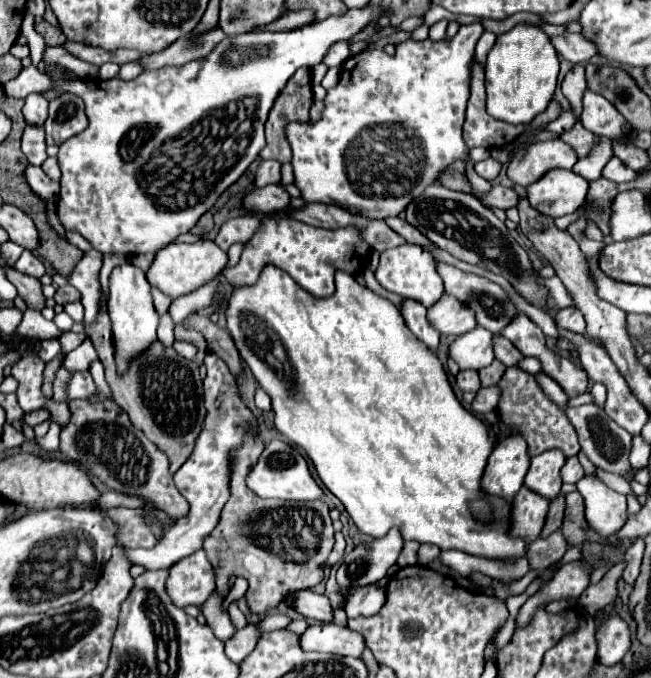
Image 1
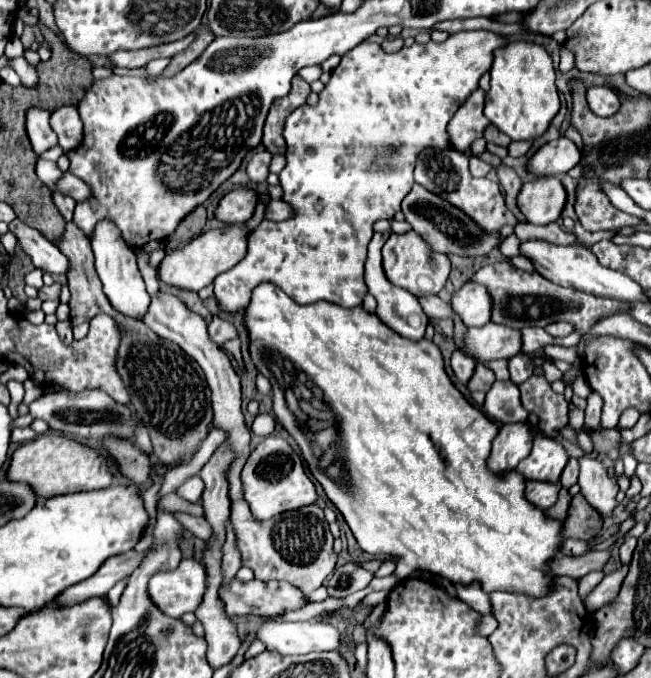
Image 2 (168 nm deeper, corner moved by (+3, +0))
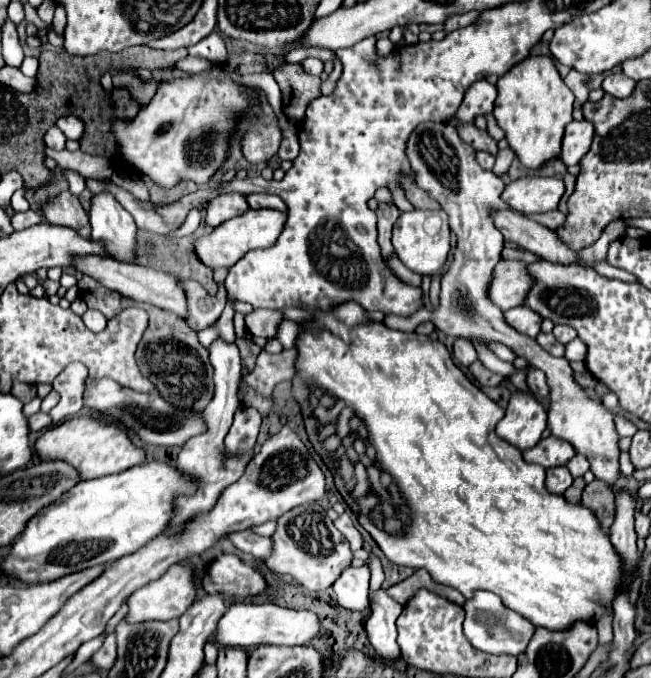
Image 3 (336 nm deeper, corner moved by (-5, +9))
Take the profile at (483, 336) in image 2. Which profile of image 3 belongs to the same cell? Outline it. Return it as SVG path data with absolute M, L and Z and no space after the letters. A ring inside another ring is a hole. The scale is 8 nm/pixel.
M526 305L522 307L514 307L510 311L504 313L506 321L520 333L526 333L530 337L536 337L540 333L540 325L542 325L542 317L538 317L538 313L534 313L532 309L526 309Z

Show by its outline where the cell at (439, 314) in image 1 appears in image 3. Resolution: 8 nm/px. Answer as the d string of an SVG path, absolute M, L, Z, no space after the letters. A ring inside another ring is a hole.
M502 259L494 269L494 279L490 285L490 299L502 309L522 305L526 293L530 293L530 275L526 273L526 263L516 259Z

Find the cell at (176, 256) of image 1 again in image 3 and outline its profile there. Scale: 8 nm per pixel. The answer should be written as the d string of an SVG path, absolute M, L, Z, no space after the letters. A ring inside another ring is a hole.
M248 209L244 215L238 215L226 223L222 223L218 229L214 229L212 233L198 239L196 241L196 253L202 259L202 263L212 267L212 269L232 267L248 251L270 247L280 237L280 233L286 225L286 217L288 217L288 213L274 211L274 209L258 209L258 211Z

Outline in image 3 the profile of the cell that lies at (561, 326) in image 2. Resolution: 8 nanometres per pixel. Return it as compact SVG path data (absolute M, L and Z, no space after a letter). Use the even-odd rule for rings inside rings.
M556 325L556 327L554 327L554 337L556 337L562 345L566 345L566 343L570 343L572 339L576 339L576 333L574 333L574 329L568 327L568 325Z

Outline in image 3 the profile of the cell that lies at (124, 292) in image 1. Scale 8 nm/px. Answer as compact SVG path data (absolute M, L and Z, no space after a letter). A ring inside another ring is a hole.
M98 193L90 207L92 237L104 241L118 261L130 261L136 247L136 225L130 213L116 201L112 193Z

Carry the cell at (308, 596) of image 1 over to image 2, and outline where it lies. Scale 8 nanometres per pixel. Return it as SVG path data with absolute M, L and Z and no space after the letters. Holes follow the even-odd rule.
M232 580L230 584L222 584L220 598L226 604L226 612L230 616L262 616L270 618L276 614L284 614L290 610L300 610L308 604L306 596L290 582L238 582Z

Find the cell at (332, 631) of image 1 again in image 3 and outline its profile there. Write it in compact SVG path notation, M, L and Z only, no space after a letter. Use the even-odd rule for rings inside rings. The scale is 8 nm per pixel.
M232 603L216 625L214 641L218 647L254 647L254 645L306 645L320 631L318 617L312 611L294 611L274 603Z

